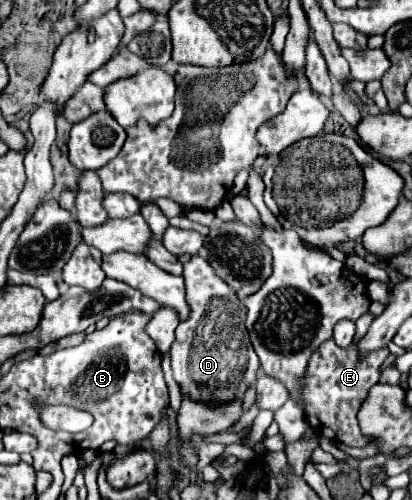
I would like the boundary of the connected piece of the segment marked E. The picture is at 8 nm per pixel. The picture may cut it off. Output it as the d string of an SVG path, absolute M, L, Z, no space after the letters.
M328 339L312 353L306 373L304 373L306 381L300 391L302 391L302 403L306 409L304 411L306 421L310 423L316 435L324 435L330 441L338 441L350 447L364 447L370 443L370 437L366 437L358 429L356 415L358 415L362 401L366 399L368 389L379 383L380 367L388 355L390 355L388 347L362 355L358 343L340 347L334 343L334 339Z

